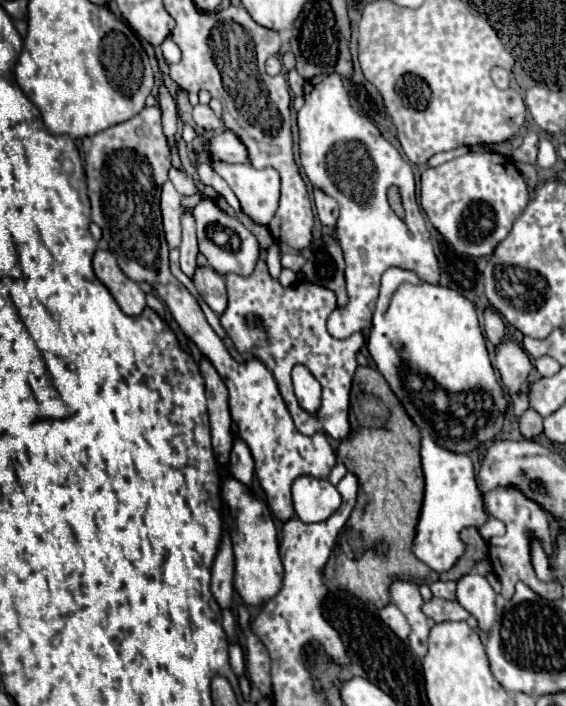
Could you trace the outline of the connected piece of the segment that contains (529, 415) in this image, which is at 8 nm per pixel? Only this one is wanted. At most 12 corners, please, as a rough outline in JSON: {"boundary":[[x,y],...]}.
{"boundary":[[534,409],[520,417],[520,433],[534,439],[542,433],[542,417]]}

